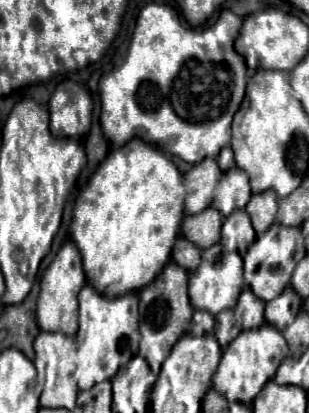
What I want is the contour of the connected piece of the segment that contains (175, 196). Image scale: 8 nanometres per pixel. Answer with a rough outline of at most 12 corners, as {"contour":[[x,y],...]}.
{"contour":[[130,141],[76,197],[88,285],[118,297],[170,261],[182,173]]}

